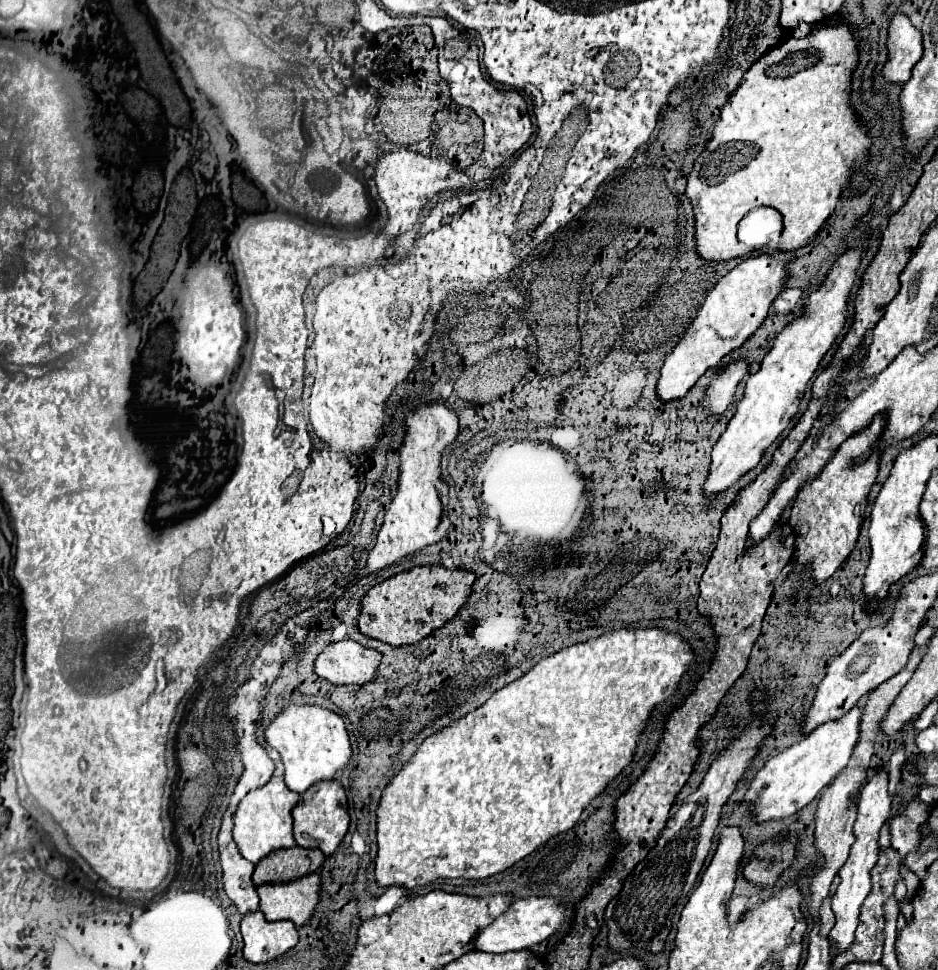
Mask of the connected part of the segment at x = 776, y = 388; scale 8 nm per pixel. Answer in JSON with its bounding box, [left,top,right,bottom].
[704,242,864,500]

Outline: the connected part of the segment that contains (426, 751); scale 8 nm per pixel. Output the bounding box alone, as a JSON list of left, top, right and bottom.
[376,626,696,888]

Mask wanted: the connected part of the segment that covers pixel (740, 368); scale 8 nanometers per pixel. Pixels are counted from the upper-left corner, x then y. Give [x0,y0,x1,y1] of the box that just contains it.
[704,362,748,414]

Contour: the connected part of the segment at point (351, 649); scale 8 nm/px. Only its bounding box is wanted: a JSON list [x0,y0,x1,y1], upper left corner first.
[314,640,382,686]

